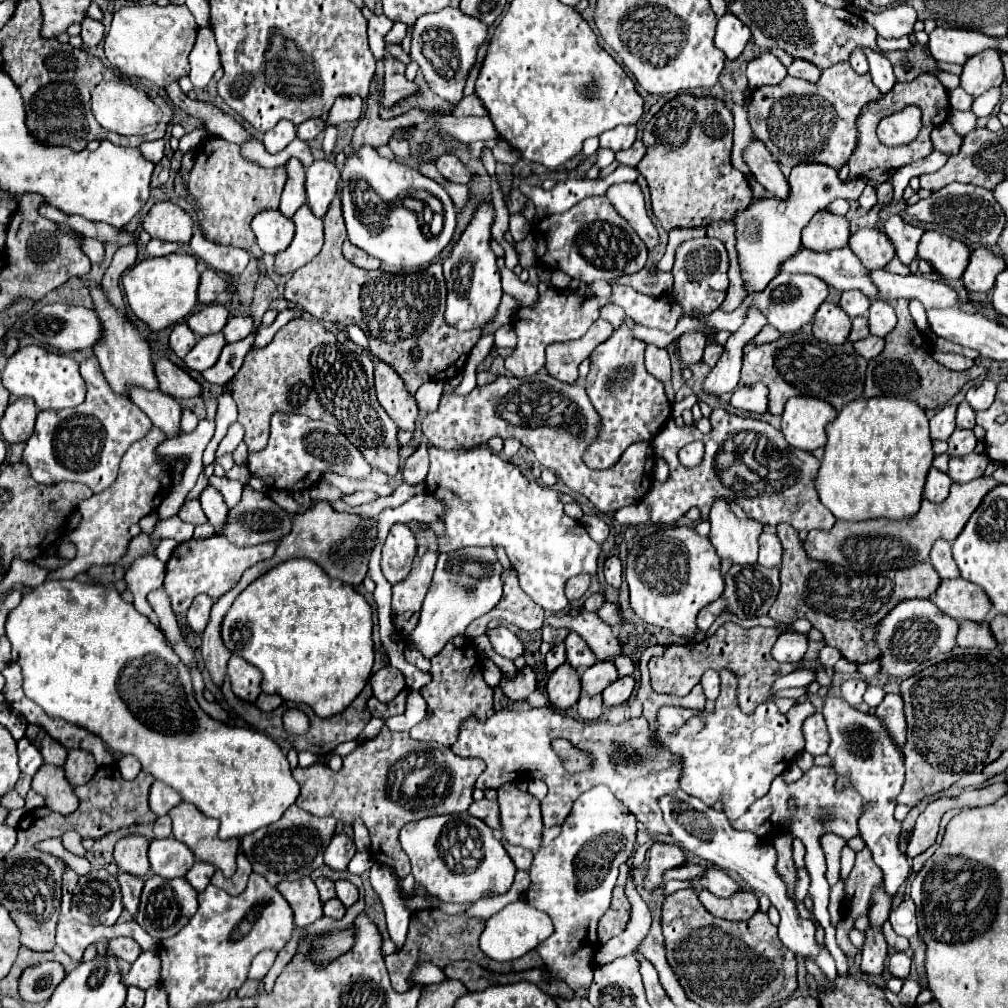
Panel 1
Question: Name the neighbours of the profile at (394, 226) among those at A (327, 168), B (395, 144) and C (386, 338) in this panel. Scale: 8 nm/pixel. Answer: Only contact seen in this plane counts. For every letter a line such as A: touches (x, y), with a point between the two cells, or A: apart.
A: touches (339, 182)
B: touches (402, 161)
C: touches (342, 216)

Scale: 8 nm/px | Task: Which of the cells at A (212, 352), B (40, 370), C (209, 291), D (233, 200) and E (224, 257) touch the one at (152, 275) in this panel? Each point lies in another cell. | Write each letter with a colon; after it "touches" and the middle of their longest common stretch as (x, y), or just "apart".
A: apart
B: apart
C: touches (197, 288)
D: apart
E: touches (192, 254)

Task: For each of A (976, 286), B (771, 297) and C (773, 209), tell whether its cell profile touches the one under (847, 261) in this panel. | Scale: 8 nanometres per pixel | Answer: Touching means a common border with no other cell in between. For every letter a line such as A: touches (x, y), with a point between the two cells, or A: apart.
A: apart
B: touches (807, 273)
C: touches (789, 258)

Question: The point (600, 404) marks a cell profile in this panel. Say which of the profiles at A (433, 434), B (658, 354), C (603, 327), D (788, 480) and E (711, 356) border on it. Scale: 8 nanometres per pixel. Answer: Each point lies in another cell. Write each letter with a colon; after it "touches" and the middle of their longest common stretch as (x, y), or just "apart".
A: touches (597, 434)
B: touches (655, 376)
C: touches (601, 342)
D: touches (660, 429)
E: apart

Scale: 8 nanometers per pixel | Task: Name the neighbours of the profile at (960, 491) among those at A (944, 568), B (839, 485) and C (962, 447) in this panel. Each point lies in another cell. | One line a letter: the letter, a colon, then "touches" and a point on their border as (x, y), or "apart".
A: touches (934, 543)
B: touches (903, 518)
C: apart

